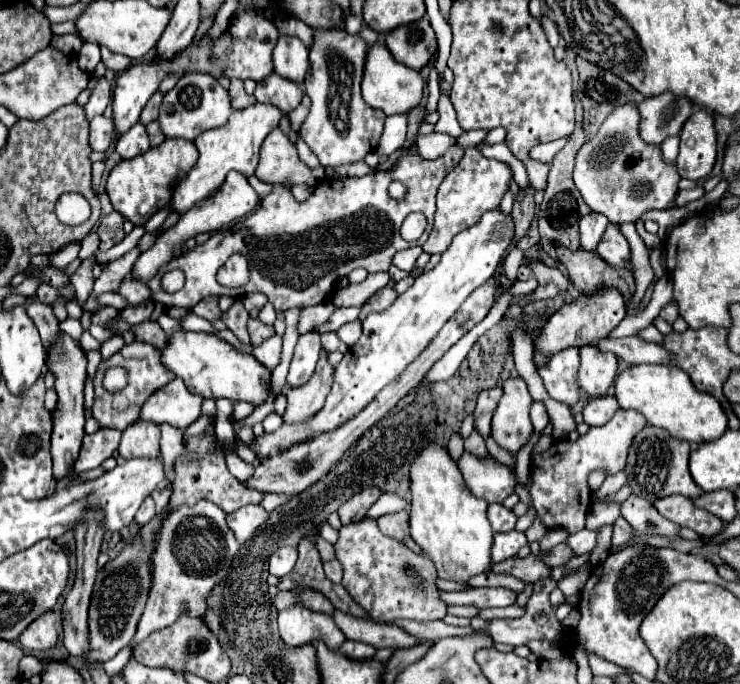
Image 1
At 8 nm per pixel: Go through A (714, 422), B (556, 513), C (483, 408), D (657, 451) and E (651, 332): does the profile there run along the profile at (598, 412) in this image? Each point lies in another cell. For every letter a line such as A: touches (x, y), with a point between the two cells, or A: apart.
A: touches (616, 399)
B: touches (606, 422)
C: apart
D: apart
E: apart

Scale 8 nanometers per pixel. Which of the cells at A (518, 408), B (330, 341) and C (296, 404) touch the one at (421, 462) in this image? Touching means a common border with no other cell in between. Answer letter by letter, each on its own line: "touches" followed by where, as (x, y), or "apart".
A: apart
B: apart
C: apart

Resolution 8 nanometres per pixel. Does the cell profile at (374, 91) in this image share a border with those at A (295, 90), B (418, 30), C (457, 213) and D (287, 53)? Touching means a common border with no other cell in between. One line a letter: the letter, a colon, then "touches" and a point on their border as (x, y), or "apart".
A: apart
B: touches (395, 58)
C: apart
D: apart

